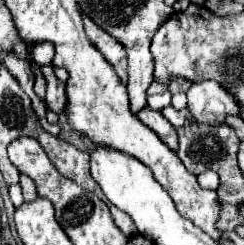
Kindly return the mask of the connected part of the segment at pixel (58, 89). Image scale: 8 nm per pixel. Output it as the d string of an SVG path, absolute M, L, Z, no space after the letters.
M50 64L40 66L40 72L42 72L42 76L46 78L46 84L48 84L48 88L46 88L48 108L54 110L56 114L62 114L64 112L64 84L54 76Z

